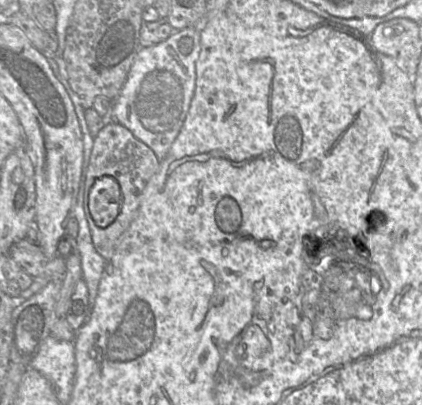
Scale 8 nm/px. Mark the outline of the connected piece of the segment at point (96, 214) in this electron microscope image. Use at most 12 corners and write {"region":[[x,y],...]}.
{"region":[[96,180],[88,208],[99,227],[108,227],[121,206],[119,183]]}

